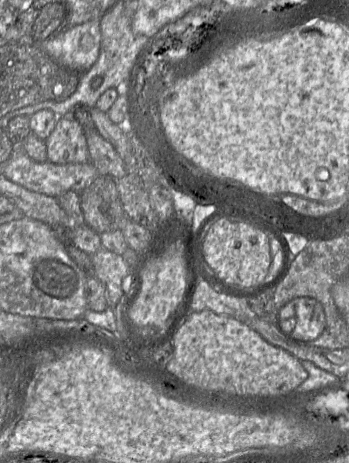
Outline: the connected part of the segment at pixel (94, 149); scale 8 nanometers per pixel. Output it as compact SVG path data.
M96 128L85 132L90 162L96 167L98 174L110 175L115 180L124 177L127 174L125 163L113 145Z

